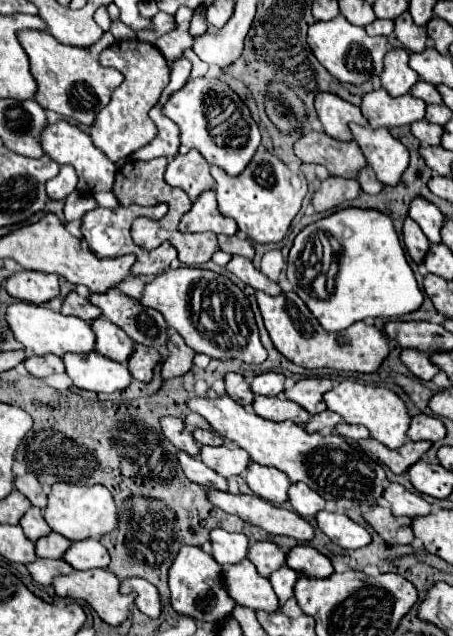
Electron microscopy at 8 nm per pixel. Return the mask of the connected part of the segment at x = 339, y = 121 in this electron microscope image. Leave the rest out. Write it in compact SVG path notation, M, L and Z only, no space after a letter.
M330 92L316 94L314 108L318 112L322 126L324 126L324 132L332 138L338 138L338 140L352 140L352 134L348 128L350 122L356 122L362 126L368 124L358 106L354 106L354 104L342 100L336 94L330 94Z

